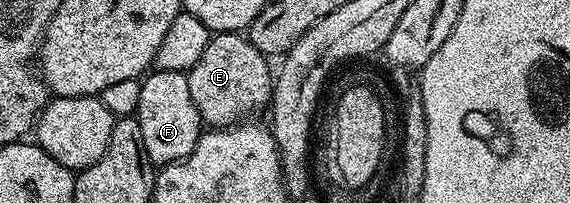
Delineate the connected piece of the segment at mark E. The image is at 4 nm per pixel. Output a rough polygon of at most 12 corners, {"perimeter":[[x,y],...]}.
{"perimeter":[[215,33],[188,74],[203,122],[233,127],[272,97],[249,36]]}

